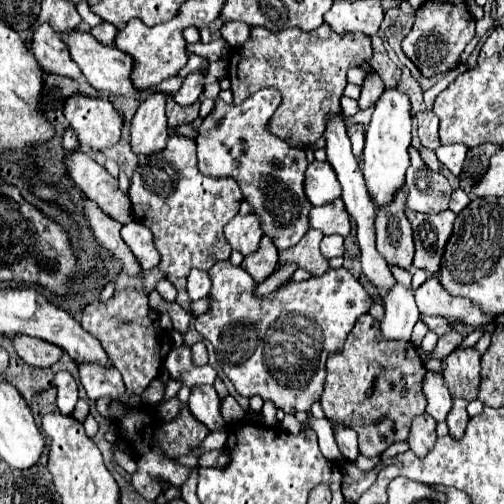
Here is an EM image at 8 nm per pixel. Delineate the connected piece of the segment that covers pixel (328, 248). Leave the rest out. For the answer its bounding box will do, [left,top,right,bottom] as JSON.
[321,234,343,260]

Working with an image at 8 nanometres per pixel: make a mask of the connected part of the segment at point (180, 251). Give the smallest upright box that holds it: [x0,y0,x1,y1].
[129,136,243,278]

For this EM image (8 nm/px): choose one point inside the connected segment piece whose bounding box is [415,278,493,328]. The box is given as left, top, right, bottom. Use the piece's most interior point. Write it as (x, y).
(432, 299)

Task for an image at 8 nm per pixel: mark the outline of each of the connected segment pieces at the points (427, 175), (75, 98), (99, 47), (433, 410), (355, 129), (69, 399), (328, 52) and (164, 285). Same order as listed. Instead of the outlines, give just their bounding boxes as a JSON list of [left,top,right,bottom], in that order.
[[405,148,453,214],[63,94,123,150],[63,30,137,94],[423,374,453,422],[347,124,366,162],[55,372,79,416],[229,24,371,148],[157,278,177,302]]

